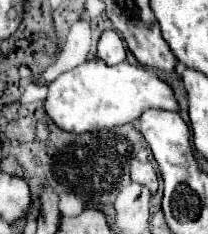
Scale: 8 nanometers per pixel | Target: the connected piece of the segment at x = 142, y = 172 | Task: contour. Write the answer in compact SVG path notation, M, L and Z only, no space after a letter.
M133 160L131 162L131 180L141 186L147 186L153 194L157 192L157 174L155 174L155 168L151 166L151 162Z

